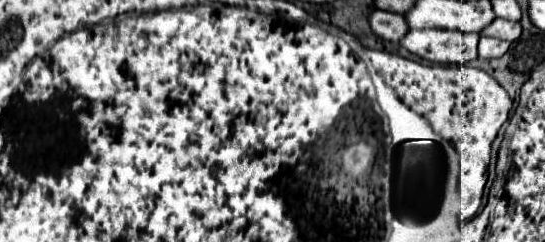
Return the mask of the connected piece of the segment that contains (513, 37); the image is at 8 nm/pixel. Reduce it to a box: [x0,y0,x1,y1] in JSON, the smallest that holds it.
[483,19,521,41]

